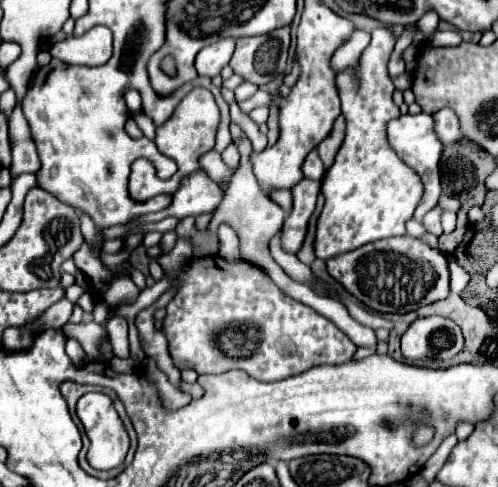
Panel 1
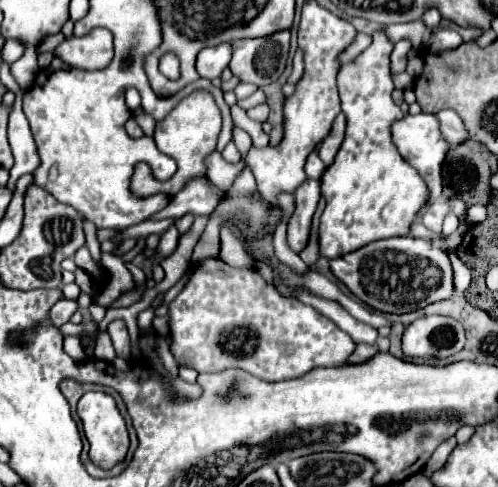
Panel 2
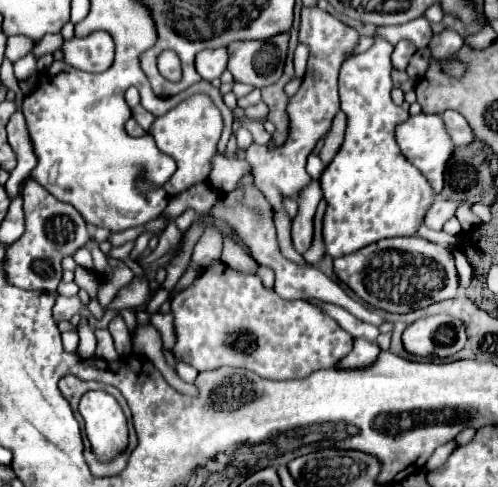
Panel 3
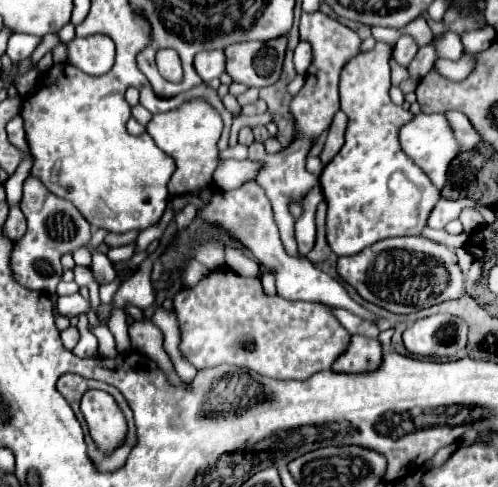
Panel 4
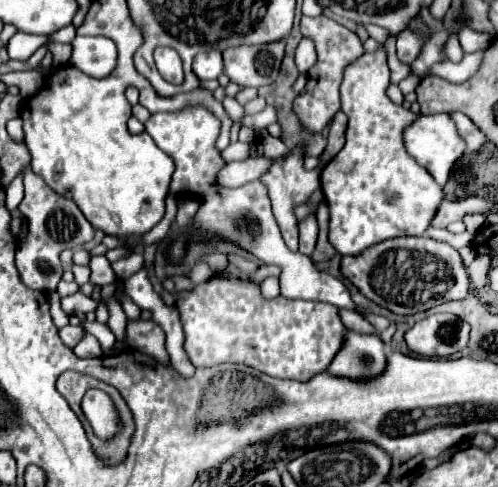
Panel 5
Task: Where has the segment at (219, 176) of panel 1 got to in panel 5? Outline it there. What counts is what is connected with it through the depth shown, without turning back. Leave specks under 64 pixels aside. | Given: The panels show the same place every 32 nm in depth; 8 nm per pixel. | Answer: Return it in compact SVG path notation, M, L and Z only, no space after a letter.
M266 156L258 158L246 158L242 162L228 162L224 170L220 170L220 184L236 188L244 186L256 178L262 176L262 172L268 172L272 166L272 160Z

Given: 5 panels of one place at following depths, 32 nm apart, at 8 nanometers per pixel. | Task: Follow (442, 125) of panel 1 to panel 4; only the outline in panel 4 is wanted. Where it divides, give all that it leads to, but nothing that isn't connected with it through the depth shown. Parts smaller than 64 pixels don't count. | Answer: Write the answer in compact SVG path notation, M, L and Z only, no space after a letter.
M446 112L446 116L456 132L456 138L464 146L464 150L474 150L482 142L482 136L474 130L470 120L462 112Z

